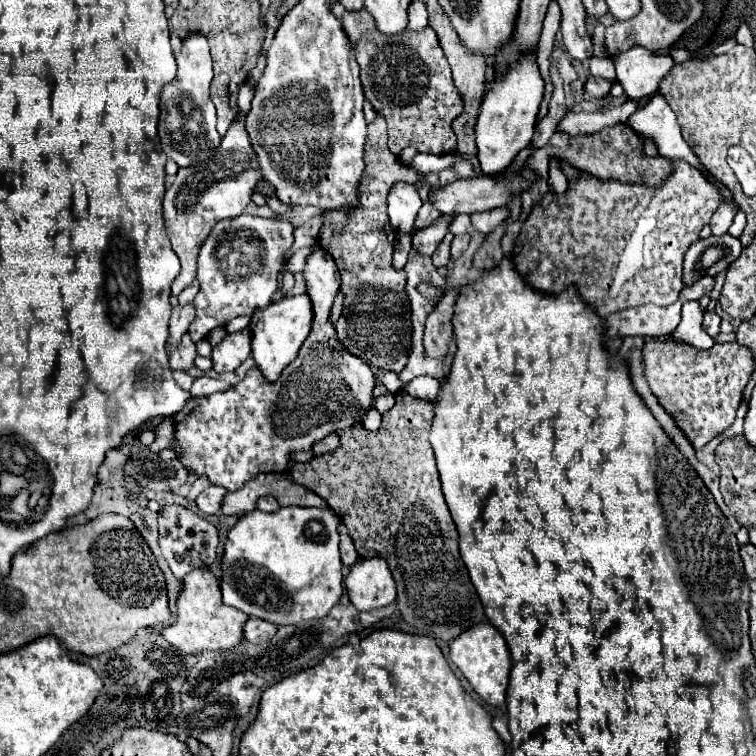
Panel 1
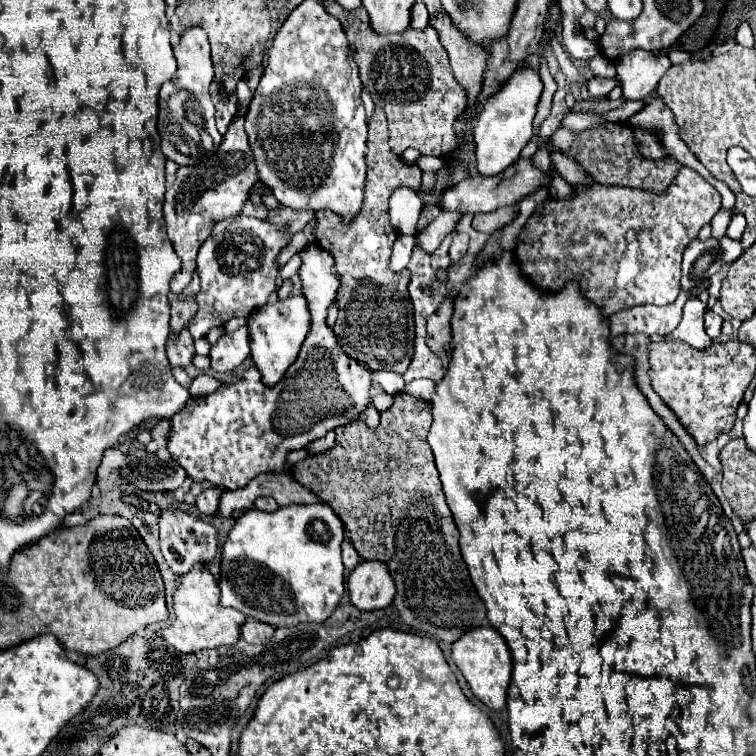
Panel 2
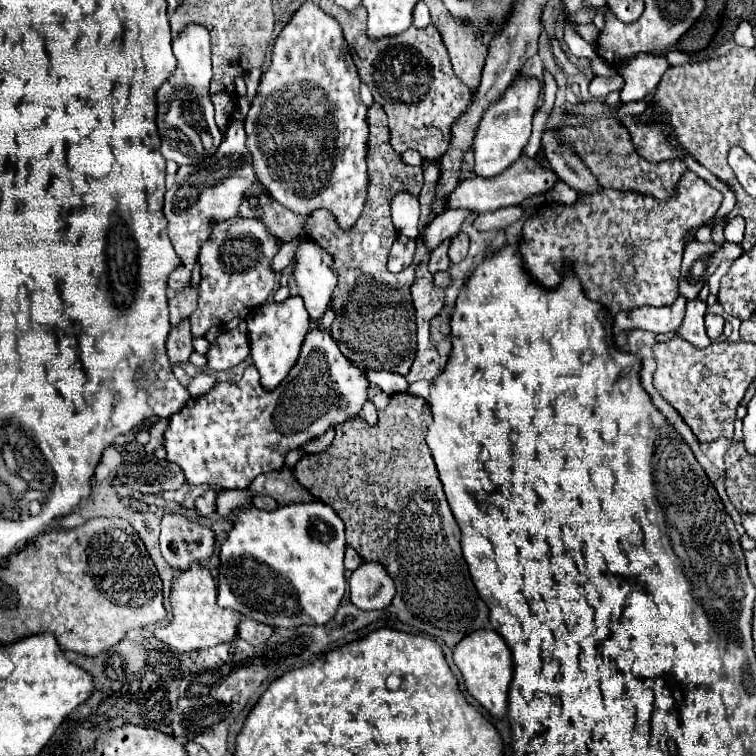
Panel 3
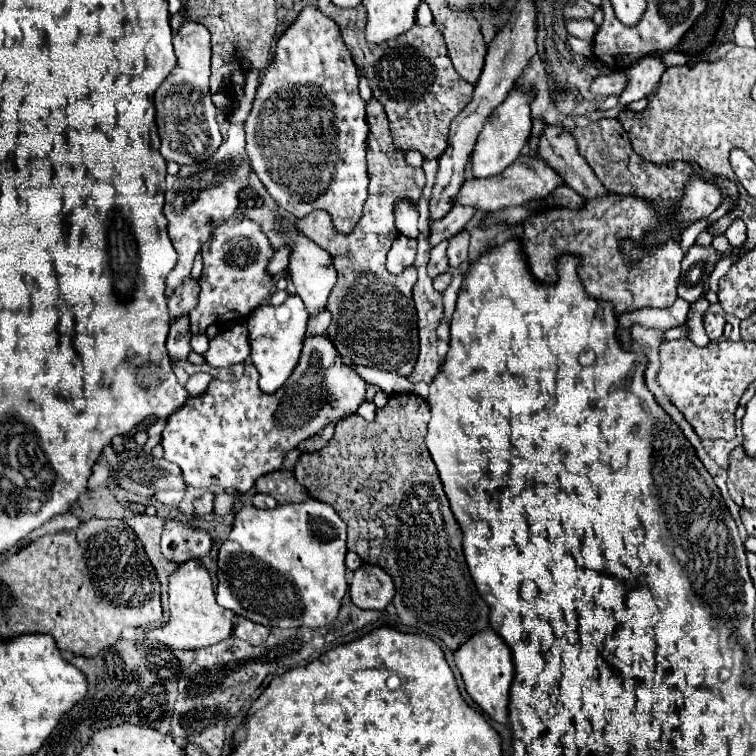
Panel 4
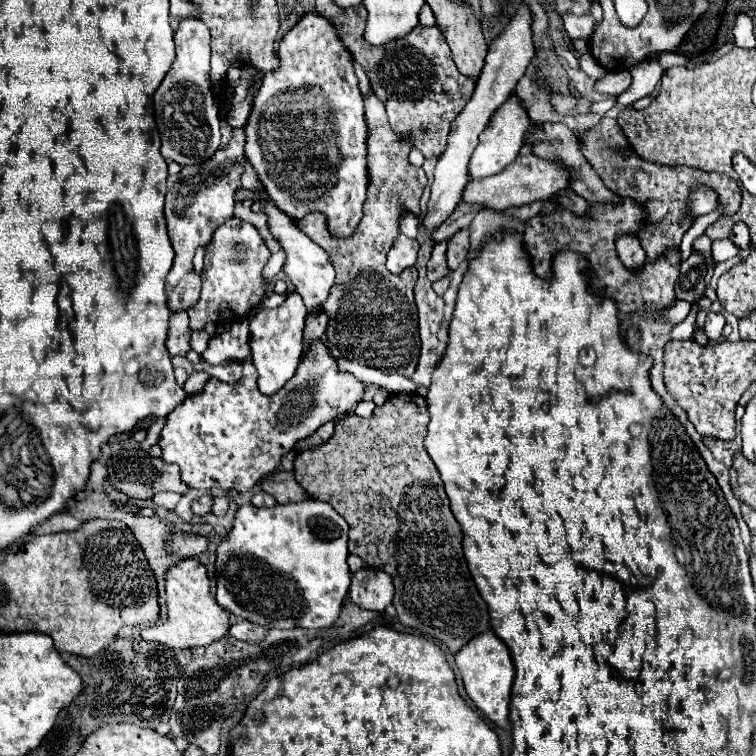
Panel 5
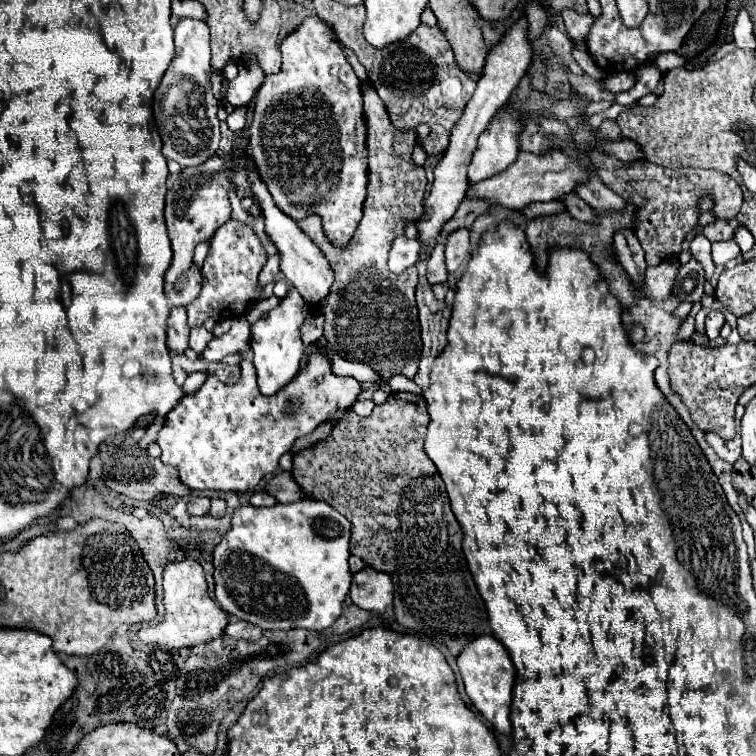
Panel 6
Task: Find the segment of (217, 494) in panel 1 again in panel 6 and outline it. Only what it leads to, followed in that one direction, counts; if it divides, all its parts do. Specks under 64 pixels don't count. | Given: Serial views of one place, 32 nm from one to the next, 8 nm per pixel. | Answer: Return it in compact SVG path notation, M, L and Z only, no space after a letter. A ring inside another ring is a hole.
M194 496L188 502L188 514L192 514L192 516L204 516L204 514L208 514L208 510L210 510L210 498L206 498L206 496Z

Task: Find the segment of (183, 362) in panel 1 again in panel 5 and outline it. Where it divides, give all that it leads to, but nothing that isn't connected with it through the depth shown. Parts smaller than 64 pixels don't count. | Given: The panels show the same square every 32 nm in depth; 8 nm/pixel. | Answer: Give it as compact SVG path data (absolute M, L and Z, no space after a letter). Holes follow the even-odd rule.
M184 310L172 312L170 316L170 328L168 328L168 340L166 348L172 356L180 354L184 356L190 350L190 326L188 326L188 314Z

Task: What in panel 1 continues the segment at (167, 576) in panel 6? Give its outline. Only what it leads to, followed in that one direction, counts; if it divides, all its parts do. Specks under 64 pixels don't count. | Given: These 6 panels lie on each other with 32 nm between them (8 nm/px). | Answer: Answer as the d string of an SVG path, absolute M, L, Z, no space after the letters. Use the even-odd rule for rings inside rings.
M194 568L184 576L176 598L176 622L162 630L162 636L184 654L200 654L204 650L228 650L242 642L242 628L248 620L244 612L224 606L220 584L208 568Z

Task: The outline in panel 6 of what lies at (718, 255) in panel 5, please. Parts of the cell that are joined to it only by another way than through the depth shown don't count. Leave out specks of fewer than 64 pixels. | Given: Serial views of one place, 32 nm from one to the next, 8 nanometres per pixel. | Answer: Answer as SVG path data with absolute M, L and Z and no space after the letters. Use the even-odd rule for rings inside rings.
M716 242L712 244L712 258L716 264L724 264L740 254L740 248L736 242Z

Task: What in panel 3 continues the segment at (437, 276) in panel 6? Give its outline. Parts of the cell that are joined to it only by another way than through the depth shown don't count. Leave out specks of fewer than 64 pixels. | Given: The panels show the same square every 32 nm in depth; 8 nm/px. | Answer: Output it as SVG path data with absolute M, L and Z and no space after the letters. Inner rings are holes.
M444 240L440 246L436 246L436 248L432 250L432 256L430 256L430 262L428 262L428 270L430 270L432 274L450 268L450 260L448 260L448 244L450 244L450 240Z

